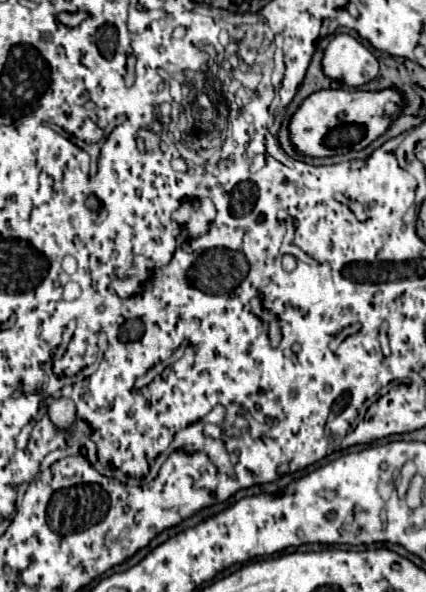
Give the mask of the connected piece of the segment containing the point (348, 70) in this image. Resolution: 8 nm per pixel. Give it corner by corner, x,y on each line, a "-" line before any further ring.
337,34
323,50
321,70
331,80
339,80
347,86
363,86
377,76
379,64
353,36

